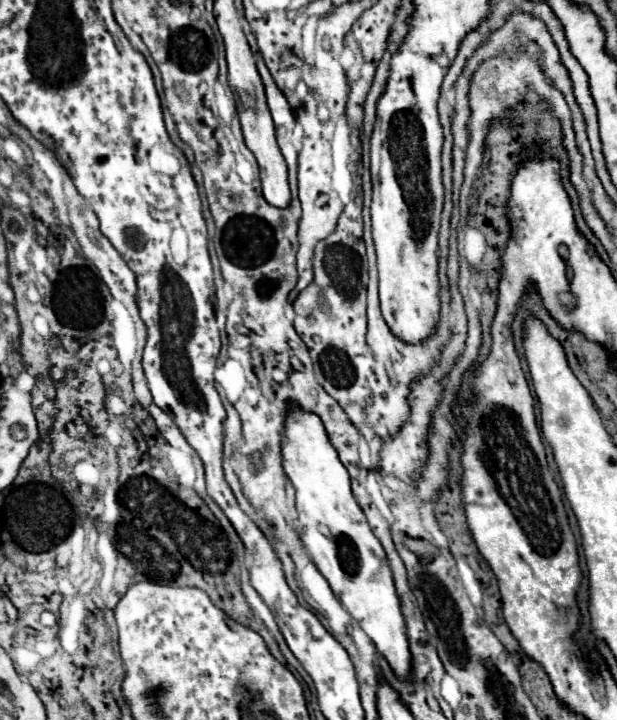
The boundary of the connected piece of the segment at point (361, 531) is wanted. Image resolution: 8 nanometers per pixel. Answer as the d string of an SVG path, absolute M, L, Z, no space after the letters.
M294 403L288 405L288 415L284 423L282 433L282 467L288 475L294 491L296 491L296 509L298 509L298 533L308 549L310 559L316 563L318 571L328 579L332 591L338 595L340 603L346 607L346 611L358 621L358 625L366 631L366 635L374 641L376 649L388 659L390 667L398 677L408 677L412 671L410 667L410 649L408 649L408 635L404 617L400 611L400 601L394 589L392 571L388 567L386 553L380 545L380 541L374 537L366 515L362 513L360 505L356 503L352 489L350 489L350 475L342 461L338 459L336 449L332 447L328 433L324 429L322 419L306 409L296 407Z

